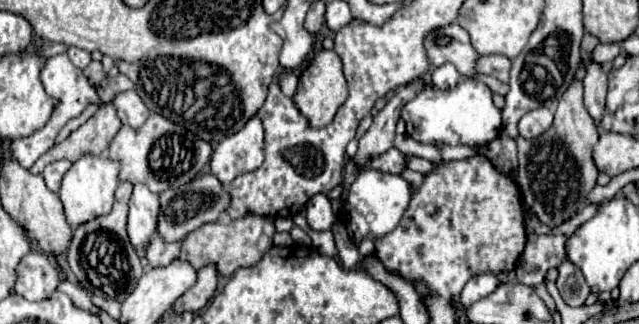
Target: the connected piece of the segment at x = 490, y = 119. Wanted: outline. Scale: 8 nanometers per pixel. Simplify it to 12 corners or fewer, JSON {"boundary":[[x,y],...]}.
{"boundary":[[462,79],[404,105],[426,145],[486,145],[500,133],[490,87]]}

